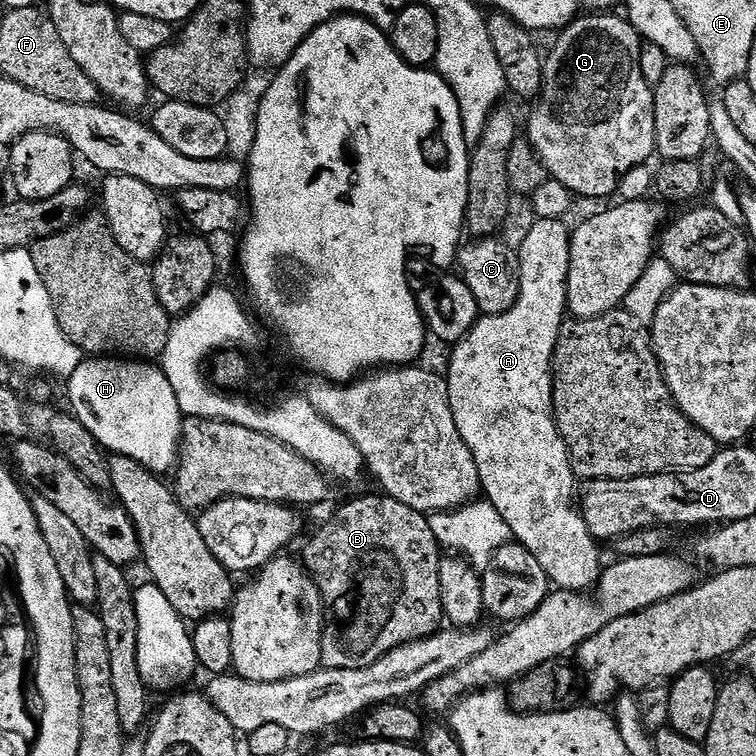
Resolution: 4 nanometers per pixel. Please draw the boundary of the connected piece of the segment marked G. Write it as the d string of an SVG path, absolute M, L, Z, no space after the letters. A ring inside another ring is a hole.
M584 14L579 18L572 21L571 24L568 25L567 28L563 29L555 37L556 45L552 48L552 53L545 55L543 57L544 62L544 73L542 74L542 82L540 83L540 95L535 97L534 103L536 104L532 108L532 113L528 116L528 133L526 133L526 139L528 141L528 145L531 146L532 149L535 150L536 156L542 162L542 166L546 171L548 171L549 177L553 180L557 180L558 182L562 182L562 186L566 186L566 190L570 190L572 192L573 197L580 198L580 196L585 196L588 200L604 200L608 195L615 193L617 189L620 187L620 177L625 176L630 170L634 170L634 166L638 166L639 164L647 164L653 158L654 153L656 152L656 139L654 138L654 88L653 85L650 85L646 82L646 78L642 78L642 66L640 65L640 50L642 47L642 41L640 36L634 30L634 26L629 24L627 19L623 15L620 16L612 16L616 14Z

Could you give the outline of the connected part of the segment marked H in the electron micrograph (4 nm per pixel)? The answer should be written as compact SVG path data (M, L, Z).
M89 357L83 359L74 374L67 377L68 398L73 415L79 418L90 434L105 451L113 455L130 457L159 476L176 466L180 441L183 437L183 421L178 400L171 389L170 380L163 369L149 361L132 358Z

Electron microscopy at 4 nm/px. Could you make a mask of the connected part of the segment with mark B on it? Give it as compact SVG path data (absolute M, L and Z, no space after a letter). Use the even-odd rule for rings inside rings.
M379 494L380 496L360 496L349 504L344 504L320 529L316 537L304 548L302 563L307 569L309 576L318 586L320 598L324 601L324 633L322 634L322 658L321 665L326 668L338 670L354 670L362 666L370 666L378 662L390 650L394 650L403 644L409 644L415 640L425 640L427 636L433 636L441 631L444 611L442 610L442 598L440 597L440 561L442 549L439 542L434 538L434 530L430 526L428 516L423 512L414 510L402 502L395 500L393 496Z

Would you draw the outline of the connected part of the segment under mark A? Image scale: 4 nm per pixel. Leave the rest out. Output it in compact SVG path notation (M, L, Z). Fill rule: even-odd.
M536 220L533 225L533 228L525 234L524 241L518 244L520 257L518 298L506 314L481 315L475 326L464 335L464 339L459 340L451 349L452 357L448 360L448 372L446 371L448 397L450 398L450 410L454 414L454 422L458 426L458 434L462 434L466 446L470 446L470 454L474 454L474 462L478 466L478 478L483 495L488 503L494 506L494 510L498 510L498 514L502 514L506 526L510 526L515 543L526 546L526 550L530 550L530 554L534 554L534 558L538 558L542 570L546 570L549 581L557 589L565 592L583 593L585 590L595 589L596 581L600 579L602 563L600 564L600 552L596 549L599 548L598 541L590 534L590 530L580 514L577 501L574 499L578 481L572 472L572 459L568 456L568 447L556 425L556 413L552 411L552 355L560 337L560 327L566 322L566 313L568 312L568 270L570 268L572 237L569 225L564 220Z

